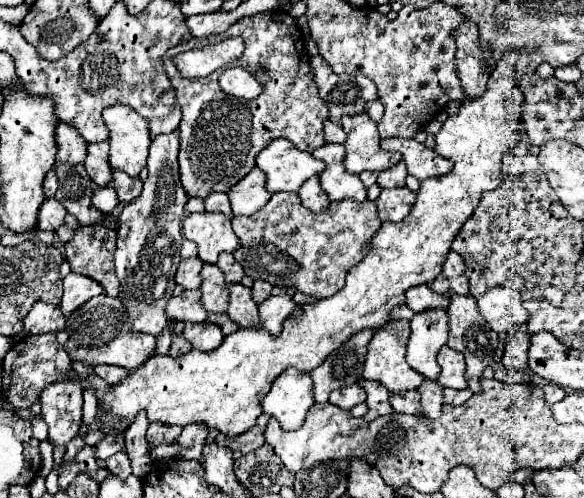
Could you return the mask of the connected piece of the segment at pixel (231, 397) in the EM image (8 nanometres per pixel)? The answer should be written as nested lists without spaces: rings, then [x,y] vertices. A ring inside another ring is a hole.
[[[506,50],[502,60],[496,64],[496,68],[490,74],[486,92],[478,98],[470,98],[460,104],[460,110],[456,116],[450,116],[442,130],[436,134],[436,152],[444,158],[456,158],[456,166],[452,172],[440,176],[440,178],[428,178],[422,182],[418,190],[418,200],[412,208],[412,212],[398,224],[382,224],[376,236],[372,238],[372,248],[368,250],[366,258],[352,266],[346,276],[346,286],[336,292],[330,298],[316,300],[314,304],[302,304],[300,312],[296,312],[292,318],[286,320],[284,330],[280,336],[272,336],[266,330],[254,330],[254,328],[240,328],[224,338],[224,342],[210,352],[190,350],[188,354],[180,358],[172,356],[152,356],[148,362],[124,378],[124,382],[118,382],[108,390],[100,400],[98,408],[102,412],[102,432],[108,436],[118,436],[128,430],[128,426],[134,422],[136,414],[146,412],[148,422],[160,422],[168,426],[188,426],[188,424],[206,424],[208,430],[218,430],[226,436],[238,436],[246,432],[256,418],[262,414],[262,398],[268,394],[272,382],[284,372],[286,368],[294,366],[302,372],[310,372],[318,364],[324,362],[324,358],[336,350],[342,342],[346,342],[356,330],[372,328],[378,330],[390,320],[390,310],[396,304],[406,302],[404,292],[412,286],[430,284],[440,272],[448,258],[450,246],[464,226],[464,222],[474,214],[474,210],[480,204],[480,198],[486,190],[496,190],[502,182],[502,160],[504,156],[520,142],[522,130],[522,102],[524,94],[516,80],[516,50]]]

